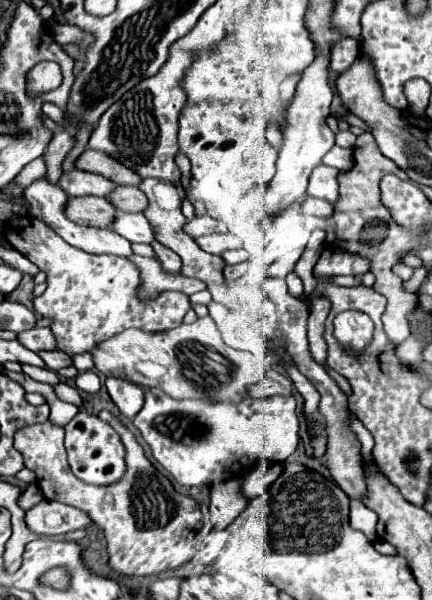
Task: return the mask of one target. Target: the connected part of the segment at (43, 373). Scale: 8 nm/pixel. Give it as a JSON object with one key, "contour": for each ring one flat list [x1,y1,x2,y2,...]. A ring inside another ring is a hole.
{"contour":[[26,364,22,370,24,370,26,374,30,374,32,378,42,380,42,382,48,382,48,384,52,384,52,386,60,380,58,376,52,376,52,372,50,372,48,368,34,368,34,366,28,366,28,364]]}

